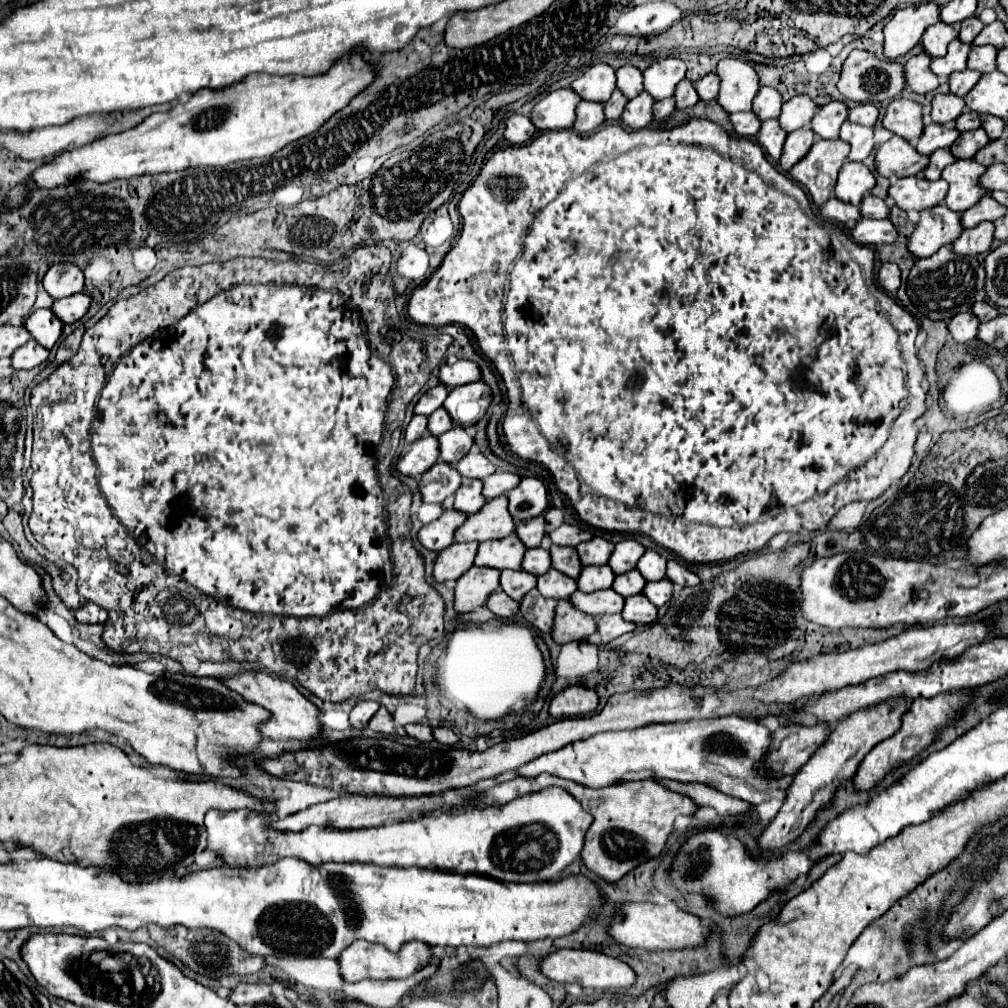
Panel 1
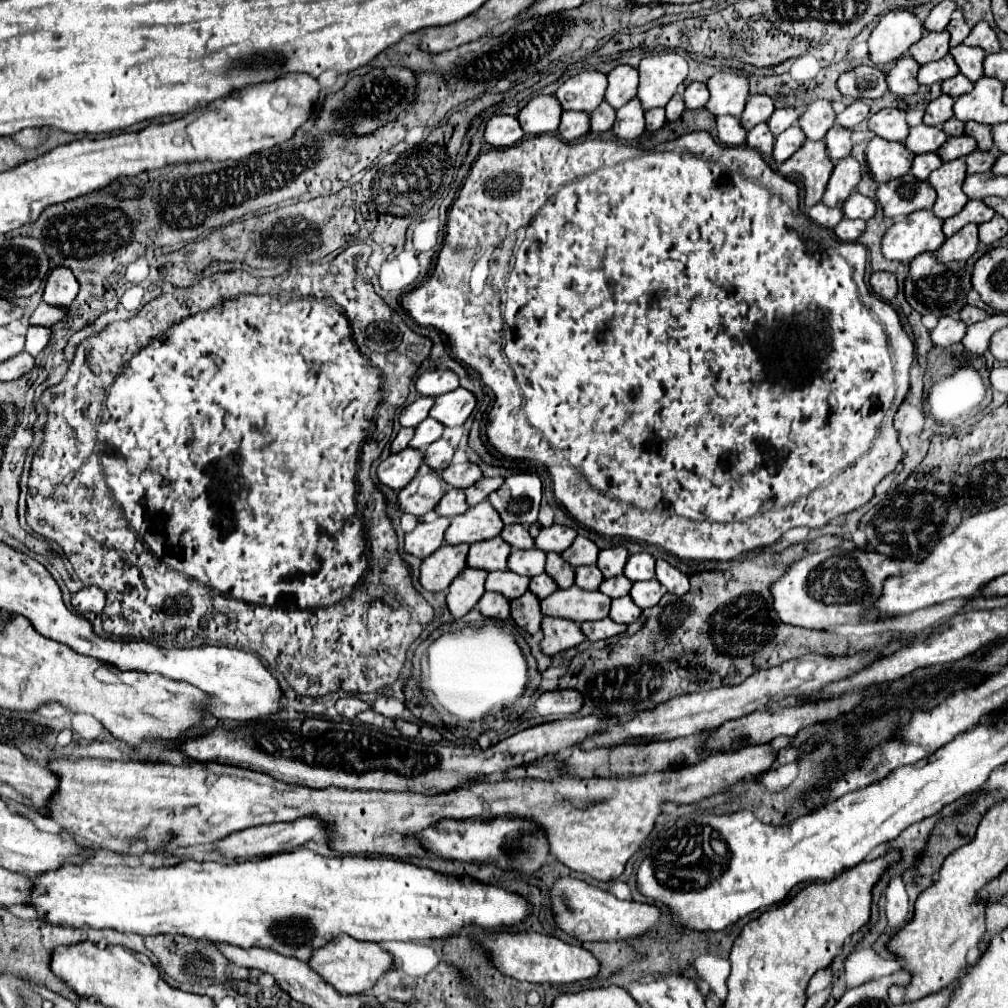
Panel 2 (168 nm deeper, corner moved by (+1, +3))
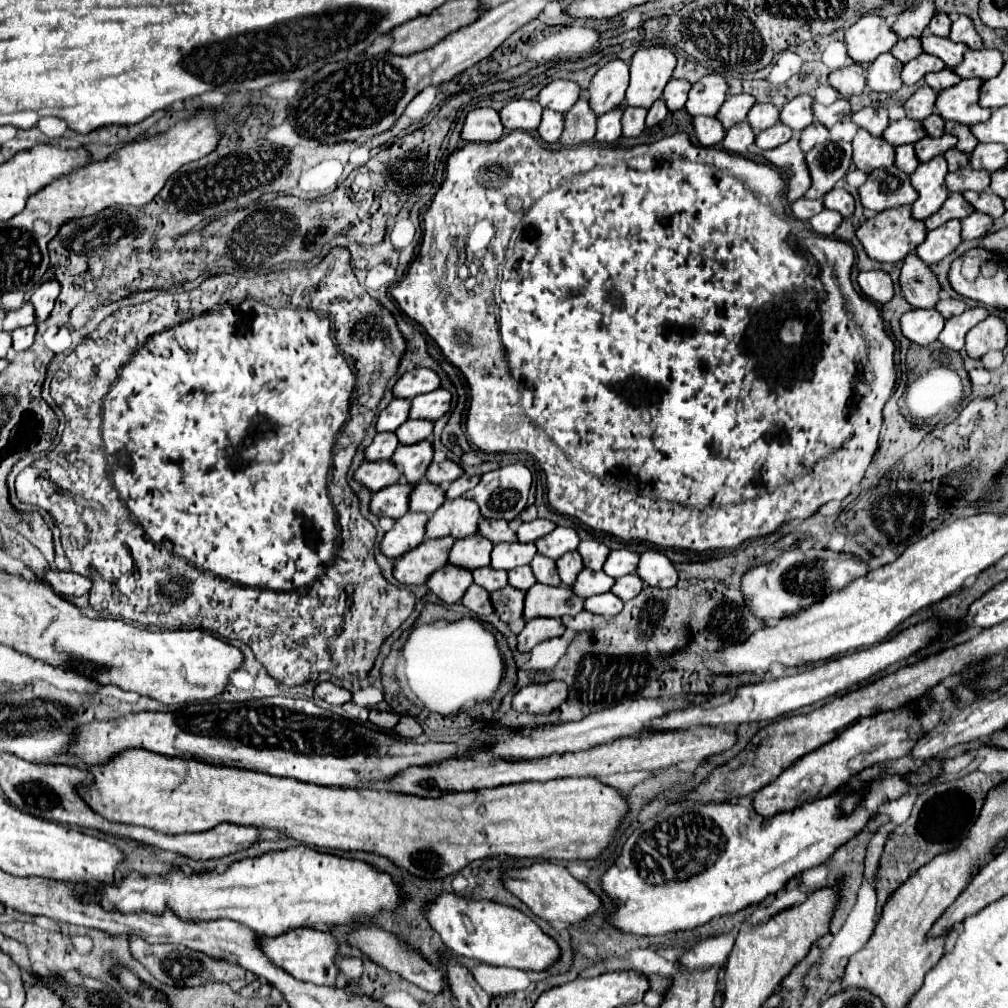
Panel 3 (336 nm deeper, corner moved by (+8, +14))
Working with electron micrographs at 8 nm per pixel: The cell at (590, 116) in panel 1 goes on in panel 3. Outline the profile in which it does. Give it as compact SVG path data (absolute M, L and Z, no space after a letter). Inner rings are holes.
M544 110L542 112L542 122L538 126L538 138L546 144L554 144L554 142L558 142L562 130L564 130L562 114L554 112L554 110Z

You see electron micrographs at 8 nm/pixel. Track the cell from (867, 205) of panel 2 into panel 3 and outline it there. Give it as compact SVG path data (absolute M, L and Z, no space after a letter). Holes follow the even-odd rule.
M832 188L832 190L824 196L824 208L836 210L836 212L840 212L844 218L848 218L848 216L852 216L852 212L854 212L854 198L852 198L844 188Z

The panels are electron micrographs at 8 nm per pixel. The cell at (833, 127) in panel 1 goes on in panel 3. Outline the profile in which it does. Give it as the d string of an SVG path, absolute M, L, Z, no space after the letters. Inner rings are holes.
M800 94L794 100L790 100L782 112L780 112L780 122L790 126L792 132L804 130L808 124L812 124L812 98L808 94Z

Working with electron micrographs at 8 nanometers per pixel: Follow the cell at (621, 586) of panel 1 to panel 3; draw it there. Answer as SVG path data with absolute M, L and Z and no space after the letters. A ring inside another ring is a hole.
M584 568L576 576L576 582L572 584L572 592L578 598L590 598L590 596L596 596L596 594L608 592L612 586L614 586L614 580L608 574L604 574L602 570L594 572L594 570Z

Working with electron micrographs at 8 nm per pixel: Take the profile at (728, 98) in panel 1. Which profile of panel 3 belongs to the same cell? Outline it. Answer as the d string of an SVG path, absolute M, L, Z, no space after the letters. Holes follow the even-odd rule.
M718 74L704 76L700 82L696 82L688 94L688 102L684 104L684 110L690 116L714 116L720 106L726 100L726 80Z

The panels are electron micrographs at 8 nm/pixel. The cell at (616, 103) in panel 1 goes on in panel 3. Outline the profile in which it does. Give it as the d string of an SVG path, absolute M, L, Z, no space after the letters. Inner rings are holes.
M580 98L566 114L564 114L564 132L560 136L560 144L576 146L586 144L596 134L596 114L588 106L586 98Z

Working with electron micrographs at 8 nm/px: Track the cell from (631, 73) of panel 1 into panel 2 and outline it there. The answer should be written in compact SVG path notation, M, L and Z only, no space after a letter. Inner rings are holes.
M617 65L609 75L609 87L605 93L605 101L615 109L623 107L637 95L637 69L629 65Z

